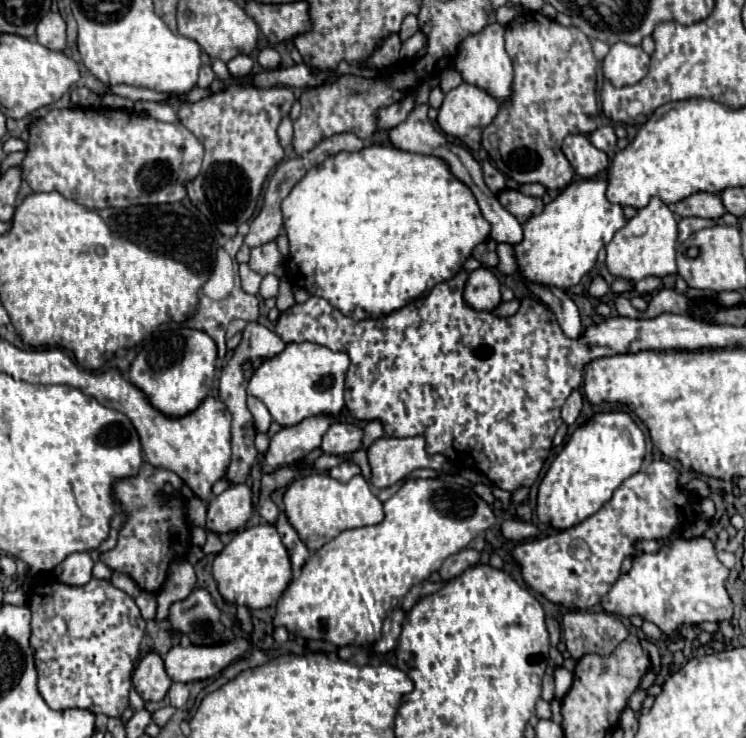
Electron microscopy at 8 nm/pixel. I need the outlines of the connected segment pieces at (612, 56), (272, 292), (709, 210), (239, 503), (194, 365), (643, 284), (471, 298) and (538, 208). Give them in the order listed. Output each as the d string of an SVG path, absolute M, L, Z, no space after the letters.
M614 43L604 57L604 77L610 79L616 87L638 83L650 65L650 55L638 45Z
M266 275L266 277L262 279L260 295L262 295L264 299L276 297L276 295L278 295L278 285L280 285L280 281L278 281L278 277L276 277L276 275Z
M694 193L678 201L672 209L678 217L702 217L702 219L720 219L726 213L720 195L710 193Z
M240 483L228 487L224 493L208 501L206 529L216 535L240 531L244 529L250 515L252 515L252 491L248 485Z
M166 329L150 335L130 367L130 381L138 385L150 403L170 417L180 417L194 411L210 393L216 373L216 343L196 329Z
M646 277L646 279L638 281L634 289L636 289L636 293L640 293L640 295L642 295L642 293L652 293L652 291L656 291L656 289L660 287L660 281L662 281L660 277Z
M486 267L472 271L464 289L464 299L474 309L494 311L502 303L498 277Z
M504 189L498 193L498 199L502 203L502 207L506 211L510 211L520 223L526 223L530 217L540 215L544 209L542 199L534 199L534 197L526 197L520 191L512 191L512 189Z

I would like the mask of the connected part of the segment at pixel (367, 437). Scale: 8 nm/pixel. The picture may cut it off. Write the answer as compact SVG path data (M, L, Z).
M370 421L366 427L364 427L364 443L362 443L362 449L368 449L370 443L374 443L376 439L380 439L384 435L384 429L378 421Z

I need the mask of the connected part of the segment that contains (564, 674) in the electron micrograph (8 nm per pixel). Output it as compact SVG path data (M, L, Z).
M558 667L556 673L554 673L554 681L556 681L556 699L562 701L564 695L568 693L568 689L572 687L572 681L574 681L574 675L570 671L566 671L564 667Z

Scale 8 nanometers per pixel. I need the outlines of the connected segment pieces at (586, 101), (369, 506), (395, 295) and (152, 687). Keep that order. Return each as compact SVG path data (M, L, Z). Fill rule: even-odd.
M524 11L506 27L506 53L514 65L514 95L508 107L502 107L496 119L484 129L482 147L494 159L496 167L516 183L540 183L546 189L564 189L570 185L574 171L562 153L566 135L590 135L598 123L596 105L596 67L598 61L592 53L588 37L576 27L562 27L540 11Z
M324 473L302 475L288 485L282 503L288 521L310 551L318 551L324 543L332 541L344 529L378 525L384 519L382 503L372 493L368 481L362 475L352 477L348 483L340 483Z
M372 145L372 147L364 147L360 151L354 151L354 153L342 151L338 155L328 157L320 167L312 167L312 171L306 173L306 177L282 201L281 210L284 227L288 233L288 241L290 241L290 255L285 260L288 273L285 276L288 281L296 287L306 289L308 293L312 287L312 295L326 299L338 311L342 311L344 315L350 315L356 321L390 315L392 311L398 311L400 307L428 295L428 291L432 291L432 287L436 287L438 283L442 283L446 279L452 279L464 267L466 259L472 257L474 247L484 243L490 237L490 223L482 217L482 211L476 203L476 197L472 195L472 191L468 191L468 187L464 187L464 183L460 183L452 175L452 171L448 171L448 163L444 163L440 157L402 151L402 149L396 149L392 145Z
M148 653L132 673L132 683L144 701L160 701L168 693L172 679L158 653Z

